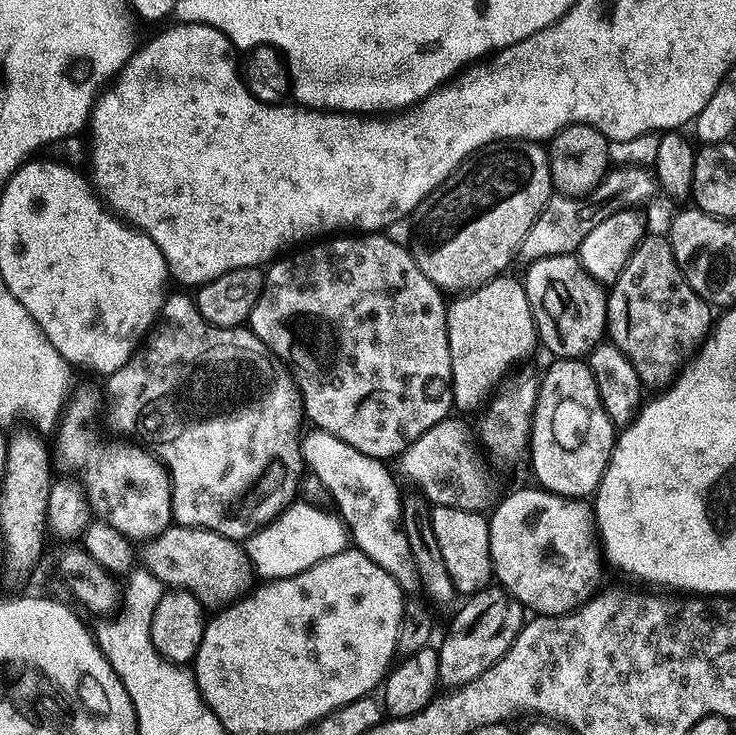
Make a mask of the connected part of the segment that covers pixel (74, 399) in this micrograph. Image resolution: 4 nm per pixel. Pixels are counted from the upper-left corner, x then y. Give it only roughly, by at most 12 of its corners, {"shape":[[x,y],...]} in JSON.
{"shape":[[101,389],[67,397],[50,444],[91,515],[133,542],[173,523],[172,479],[104,440]]}

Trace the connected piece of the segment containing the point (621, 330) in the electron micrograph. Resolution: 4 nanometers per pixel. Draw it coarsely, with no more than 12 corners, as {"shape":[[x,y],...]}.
{"shape":[[648,234],[610,285],[606,336],[645,389],[709,339],[713,305]]}

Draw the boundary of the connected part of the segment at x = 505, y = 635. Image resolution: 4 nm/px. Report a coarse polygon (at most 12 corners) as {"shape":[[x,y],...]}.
{"shape":[[499,586],[471,593],[438,644],[445,689],[510,650],[526,609]]}

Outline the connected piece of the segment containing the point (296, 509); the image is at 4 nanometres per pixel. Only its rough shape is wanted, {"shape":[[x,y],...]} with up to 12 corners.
{"shape":[[294,502],[246,541],[271,582],[343,552],[344,521]]}

